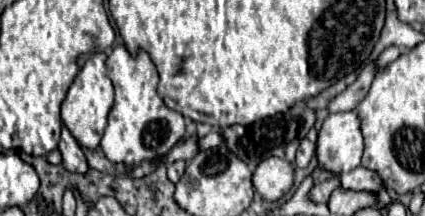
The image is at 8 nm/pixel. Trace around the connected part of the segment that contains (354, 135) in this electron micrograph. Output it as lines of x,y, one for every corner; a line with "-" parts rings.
355,110
329,114
319,130
317,158
323,170
343,174
361,164
363,134

